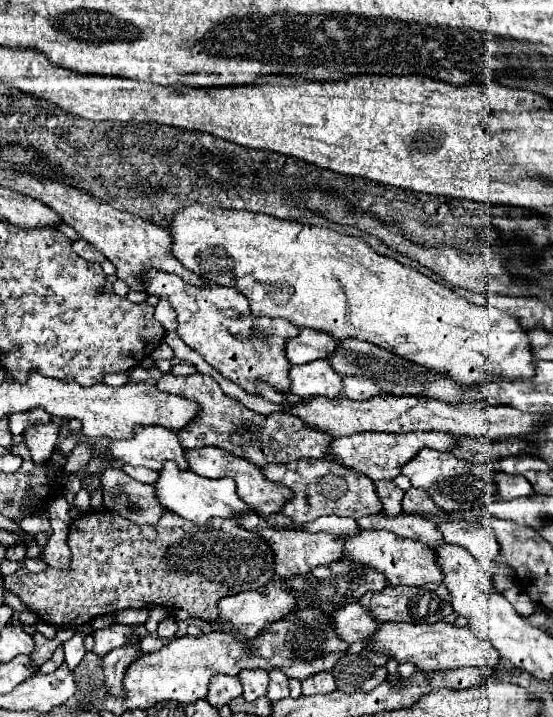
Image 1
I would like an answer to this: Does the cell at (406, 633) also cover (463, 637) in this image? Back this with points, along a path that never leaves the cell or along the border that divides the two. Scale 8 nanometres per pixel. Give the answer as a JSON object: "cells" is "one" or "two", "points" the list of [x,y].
{"cells":"one","points":[[420,640]]}

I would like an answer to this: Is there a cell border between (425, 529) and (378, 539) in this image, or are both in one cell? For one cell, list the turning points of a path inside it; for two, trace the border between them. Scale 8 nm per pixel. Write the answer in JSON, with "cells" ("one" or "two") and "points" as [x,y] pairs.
{"cells":"two","points":[[360,529],[388,530],[389,532],[394,532],[397,536],[402,536],[403,538],[416,540],[417,542],[422,542],[423,544],[430,546]]}

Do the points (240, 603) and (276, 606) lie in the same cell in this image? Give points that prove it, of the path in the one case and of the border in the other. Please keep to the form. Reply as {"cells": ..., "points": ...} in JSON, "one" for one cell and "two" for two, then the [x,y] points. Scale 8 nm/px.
{"cells":"one","points":[[244,595]]}

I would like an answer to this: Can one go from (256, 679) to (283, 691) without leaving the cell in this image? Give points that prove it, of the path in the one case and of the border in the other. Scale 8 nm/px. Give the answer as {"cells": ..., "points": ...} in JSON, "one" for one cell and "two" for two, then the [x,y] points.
{"cells":"two","points":[[266,696],[270,682],[268,671]]}

